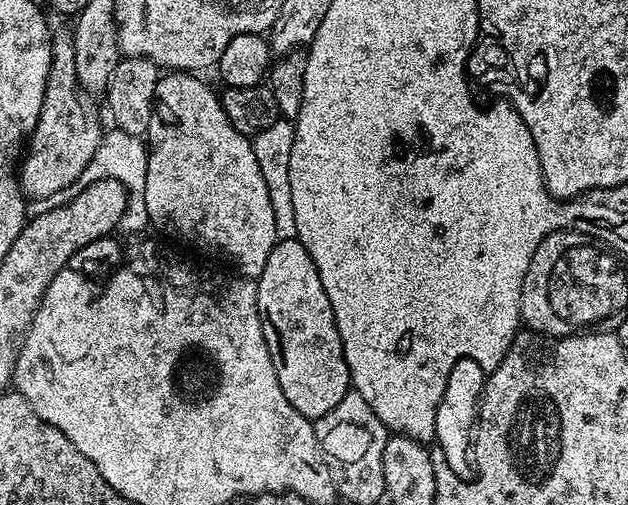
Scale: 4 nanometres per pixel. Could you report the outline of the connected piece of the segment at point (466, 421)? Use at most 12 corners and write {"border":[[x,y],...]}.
{"border":[[455,361],[434,416],[434,441],[455,475],[471,449],[487,372]]}

